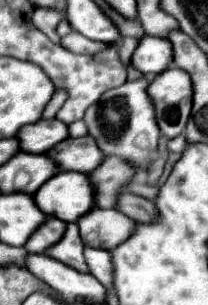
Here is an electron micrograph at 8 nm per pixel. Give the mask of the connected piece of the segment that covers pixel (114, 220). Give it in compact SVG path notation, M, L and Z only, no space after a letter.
M92 208L78 220L78 226L84 246L100 248L102 238L102 250L112 250L132 234L134 220L126 218L114 208L112 210Z

